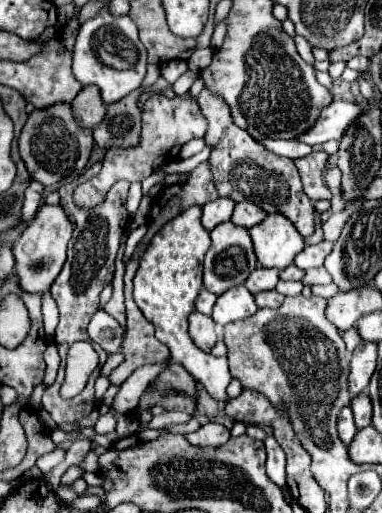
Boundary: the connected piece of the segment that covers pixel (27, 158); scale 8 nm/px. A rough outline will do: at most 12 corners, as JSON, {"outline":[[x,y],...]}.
{"outline":[[70,105],[34,109],[18,139],[44,187],[80,175],[92,131]]}

